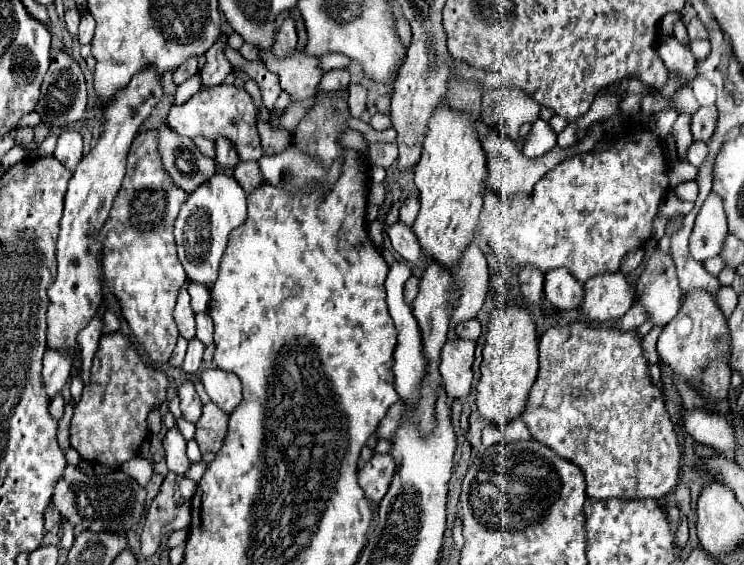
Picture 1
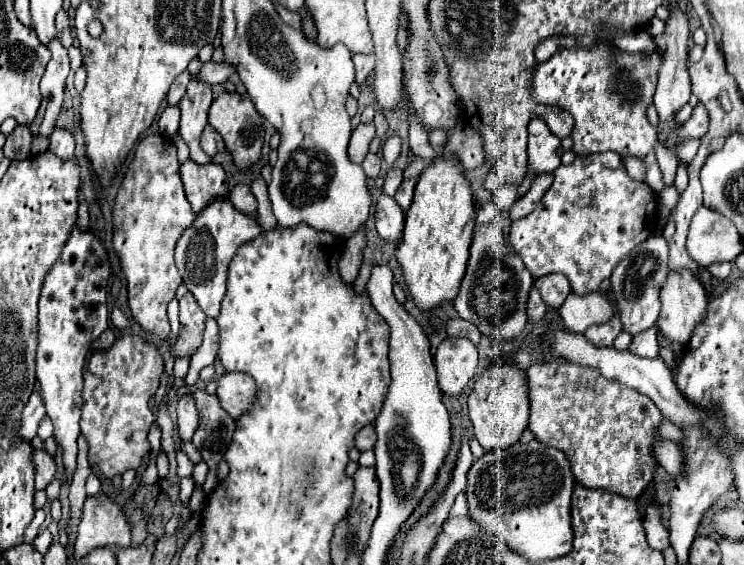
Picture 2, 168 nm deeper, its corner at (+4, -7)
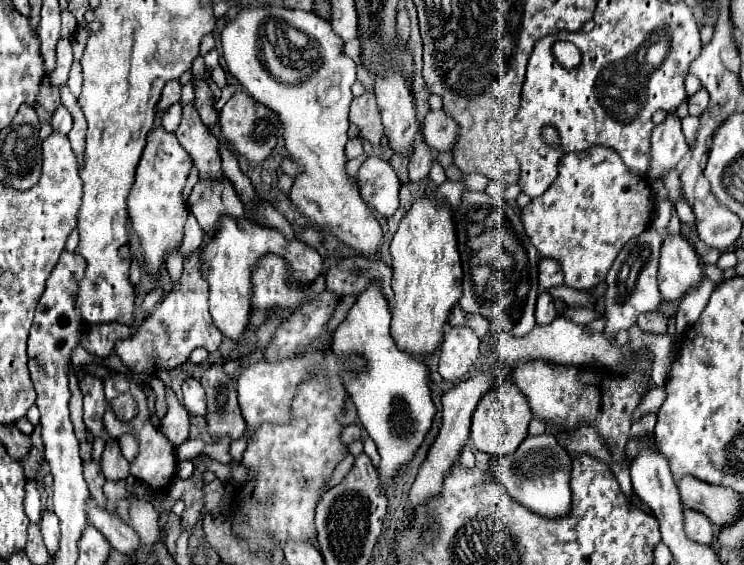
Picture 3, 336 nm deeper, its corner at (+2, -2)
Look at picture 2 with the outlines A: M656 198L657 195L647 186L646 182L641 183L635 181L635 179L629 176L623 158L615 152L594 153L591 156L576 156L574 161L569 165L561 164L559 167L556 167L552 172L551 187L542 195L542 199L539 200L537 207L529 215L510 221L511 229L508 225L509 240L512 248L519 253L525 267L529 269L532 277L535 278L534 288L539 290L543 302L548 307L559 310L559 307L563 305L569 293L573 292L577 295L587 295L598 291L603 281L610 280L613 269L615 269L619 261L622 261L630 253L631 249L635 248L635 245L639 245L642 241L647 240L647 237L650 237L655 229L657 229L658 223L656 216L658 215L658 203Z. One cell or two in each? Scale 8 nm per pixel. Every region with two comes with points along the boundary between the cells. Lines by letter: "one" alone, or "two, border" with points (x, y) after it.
A: two, border (535, 279), (538, 276), (551, 272), (560, 272), (570, 284), (572, 291)

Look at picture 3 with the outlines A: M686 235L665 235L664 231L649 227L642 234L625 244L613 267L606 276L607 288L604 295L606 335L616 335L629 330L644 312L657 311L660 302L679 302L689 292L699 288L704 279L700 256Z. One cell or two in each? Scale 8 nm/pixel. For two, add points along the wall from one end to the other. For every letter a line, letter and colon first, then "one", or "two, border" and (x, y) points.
A: two, border (665, 235), (660, 247), (656, 275), (657, 288), (662, 299)

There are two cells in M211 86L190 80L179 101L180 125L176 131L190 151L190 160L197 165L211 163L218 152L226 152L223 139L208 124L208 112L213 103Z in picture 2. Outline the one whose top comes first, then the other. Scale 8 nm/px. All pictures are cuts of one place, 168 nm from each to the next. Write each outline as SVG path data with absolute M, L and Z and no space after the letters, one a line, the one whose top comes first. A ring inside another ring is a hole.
M190 80L179 101L180 125L176 134L187 144L190 160L197 165L212 162L210 155L203 151L200 138L203 128L208 125L208 112L213 101L211 86L196 80Z
M208 124L203 128L200 144L203 151L205 151L207 155L210 155L211 158L213 158L218 152L226 152L226 146L223 139L219 133L216 133L215 129L211 128L211 124Z

